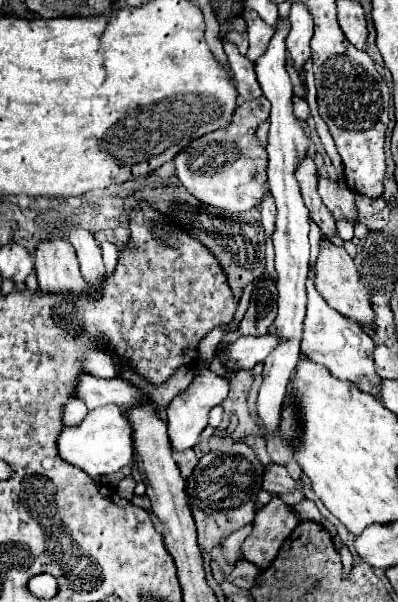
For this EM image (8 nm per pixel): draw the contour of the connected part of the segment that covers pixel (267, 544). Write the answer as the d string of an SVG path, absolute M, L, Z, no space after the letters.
M272 497L268 505L256 511L252 533L242 545L246 561L254 563L258 569L268 569L272 559L276 559L282 541L296 529L300 519L296 513L280 499Z

